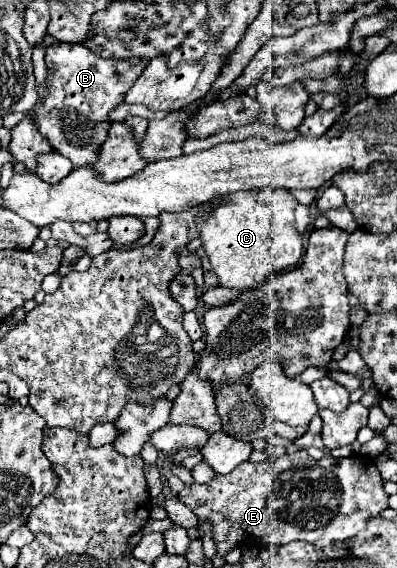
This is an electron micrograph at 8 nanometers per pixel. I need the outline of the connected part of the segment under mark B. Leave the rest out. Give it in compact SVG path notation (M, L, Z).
M53 43L53 45L49 45L45 49L45 61L47 61L47 69L49 69L49 61L51 61L51 69L47 71L45 83L37 87L39 101L33 107L31 115L35 117L35 123L37 123L39 131L41 131L41 135L45 135L49 139L49 143L53 145L53 149L57 153L71 159L71 163L75 167L91 165L97 159L99 145L107 137L109 111L113 107L117 107L119 103L123 103L125 91L129 91L129 87L141 75L147 61L145 59L129 59L129 61L119 63L115 59L101 59L101 57L97 57L95 53L91 53L87 47L83 47L79 43L77 45L73 45L73 43Z

